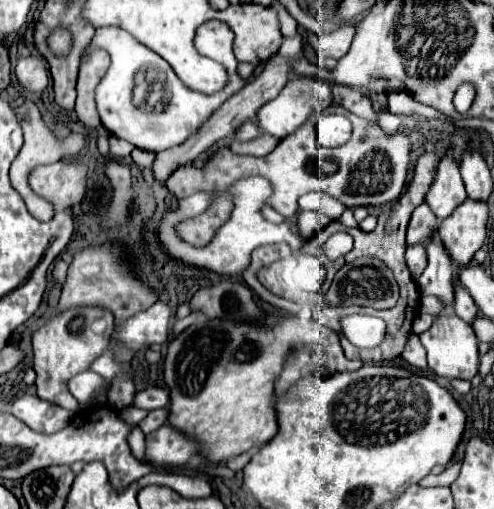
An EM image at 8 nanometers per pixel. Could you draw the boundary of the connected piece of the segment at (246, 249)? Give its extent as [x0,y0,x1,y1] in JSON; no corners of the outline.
[159,176,303,274]

